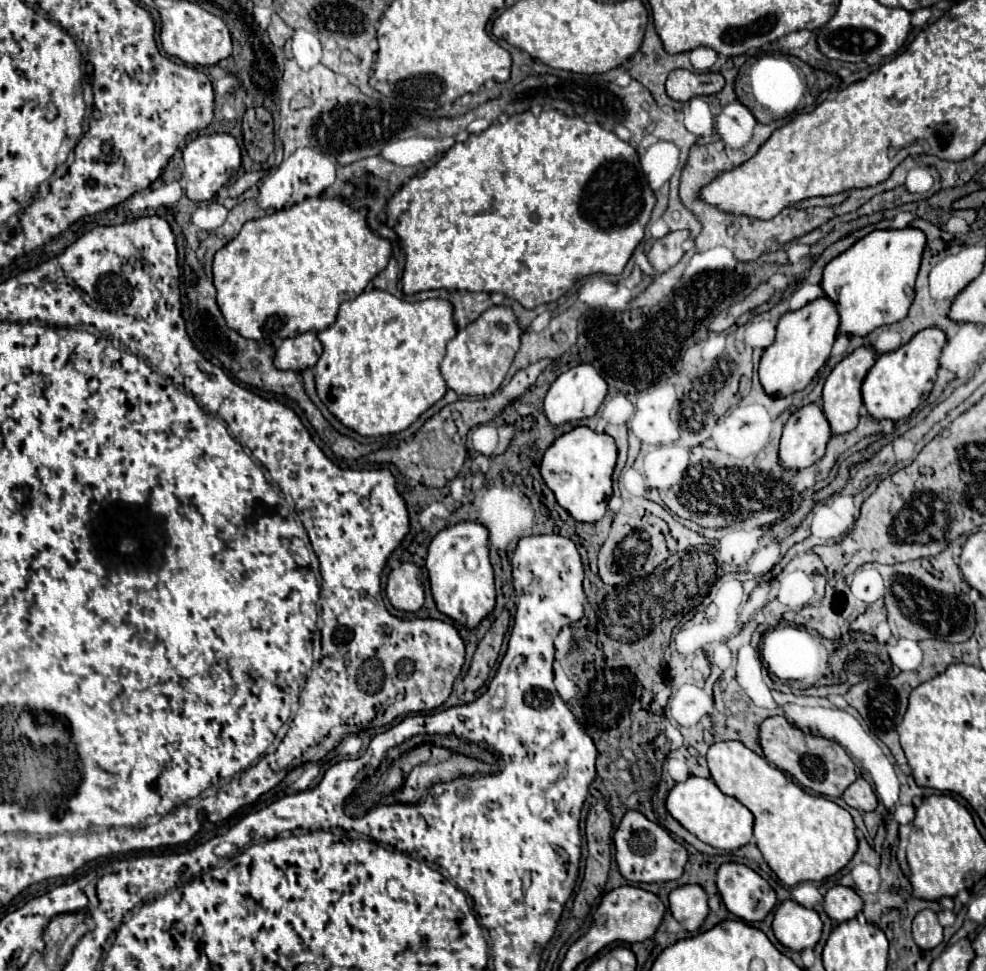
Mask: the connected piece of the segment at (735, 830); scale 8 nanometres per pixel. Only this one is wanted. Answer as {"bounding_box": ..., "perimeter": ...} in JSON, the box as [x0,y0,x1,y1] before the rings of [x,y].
{"bounding_box":[666,777,754,849],"perimeter":[[[688,777],[686,781],[676,783],[674,789],[668,793],[666,807],[682,827],[716,849],[740,849],[752,839],[754,815],[738,799],[722,793],[712,779]]]}

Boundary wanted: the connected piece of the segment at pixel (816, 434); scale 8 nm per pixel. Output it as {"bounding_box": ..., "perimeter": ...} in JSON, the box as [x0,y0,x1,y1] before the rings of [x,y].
{"bounding_box":[778,405,830,469],"perimeter":[[[806,405],[786,421],[778,461],[782,469],[806,469],[814,465],[830,441],[830,425],[818,405]]]}

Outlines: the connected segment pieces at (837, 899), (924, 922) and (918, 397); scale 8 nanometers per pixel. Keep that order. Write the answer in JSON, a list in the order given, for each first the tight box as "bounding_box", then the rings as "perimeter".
[{"bounding_box":[824,885,862,923],"perimeter":[[[836,885],[824,897],[824,911],[830,919],[844,923],[854,919],[862,911],[862,899],[854,889]]]},{"bounding_box":[912,909,942,951],"perimeter":[[[930,909],[920,911],[912,923],[912,935],[920,949],[928,951],[942,943],[942,925],[938,921],[938,915]]]},{"bounding_box":[862,329,946,423],"perimeter":[[[924,329],[916,333],[910,343],[902,345],[896,351],[884,353],[876,359],[876,363],[872,365],[862,383],[862,401],[872,419],[890,419],[896,423],[908,417],[930,395],[936,381],[936,371],[940,367],[938,359],[944,349],[944,341],[946,337],[940,329]]]}]

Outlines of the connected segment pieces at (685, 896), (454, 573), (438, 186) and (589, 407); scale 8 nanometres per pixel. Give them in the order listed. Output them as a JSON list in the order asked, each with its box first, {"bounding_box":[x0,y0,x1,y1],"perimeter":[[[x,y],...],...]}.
[{"bounding_box":[670,885,710,931],"perimeter":[[[684,885],[674,889],[670,893],[670,911],[686,931],[698,931],[710,911],[704,889],[700,885]]]},{"bounding_box":[426,523,496,629],"perimeter":[[[458,523],[442,529],[428,547],[426,569],[430,591],[440,613],[466,629],[476,629],[496,605],[494,571],[488,557],[488,529],[480,523]]]},{"bounding_box":[386,109,656,309],"perimeter":[[[552,109],[552,111],[542,111],[540,115],[534,115],[532,111],[514,115],[506,123],[494,123],[480,135],[470,135],[464,143],[456,143],[452,149],[444,153],[444,157],[436,165],[426,169],[424,177],[420,179],[414,177],[406,185],[402,185],[402,189],[390,199],[386,213],[388,213],[388,223],[392,223],[406,251],[406,265],[402,275],[402,285],[406,295],[420,293],[426,289],[448,289],[448,291],[460,289],[460,291],[486,291],[486,293],[498,291],[504,293],[506,297],[516,299],[522,307],[534,309],[542,303],[560,299],[582,277],[594,273],[620,275],[628,259],[632,257],[636,245],[644,237],[644,227],[650,221],[654,205],[656,205],[656,195],[644,177],[644,171],[638,161],[638,153],[630,143],[618,139],[616,133],[606,131],[596,121],[588,123],[582,117],[566,117],[564,113]]]},{"bounding_box":[544,363,608,425],"perimeter":[[[588,363],[572,367],[570,371],[562,373],[552,387],[548,389],[548,395],[544,399],[544,415],[548,417],[550,425],[564,425],[564,423],[572,423],[572,421],[580,421],[586,417],[594,417],[598,407],[602,405],[604,397],[608,393],[608,385],[606,381],[596,373],[596,369]]]}]

